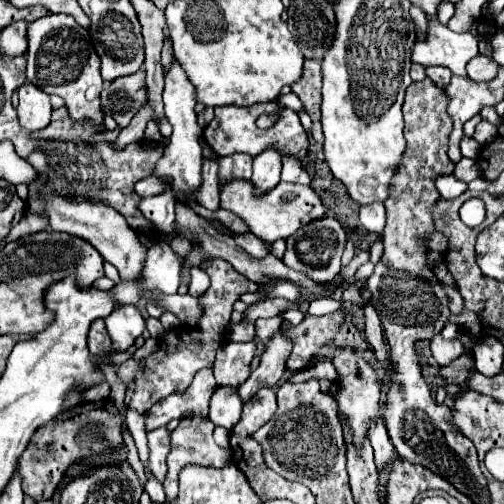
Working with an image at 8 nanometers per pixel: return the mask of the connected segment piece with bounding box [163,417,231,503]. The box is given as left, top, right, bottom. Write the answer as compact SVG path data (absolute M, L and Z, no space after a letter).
M188 417L182 419L178 427L171 433L171 453L167 457L167 465L169 465L169 473L165 477L165 503L171 503L177 497L177 475L179 471L187 465L187 463L199 463L199 465L207 465L207 467L215 467L221 469L223 465L227 465L227 461L231 459L231 449L223 449L217 447L213 441L214 425L208 418Z

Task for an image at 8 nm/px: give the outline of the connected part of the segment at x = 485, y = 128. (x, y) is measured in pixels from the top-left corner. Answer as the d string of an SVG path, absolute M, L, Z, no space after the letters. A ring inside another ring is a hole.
M482 120L476 127L473 137L479 144L484 146L491 143L498 136L497 128L488 121Z

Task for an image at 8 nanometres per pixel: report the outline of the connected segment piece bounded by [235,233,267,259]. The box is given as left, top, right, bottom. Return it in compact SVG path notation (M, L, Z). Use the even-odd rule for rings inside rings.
M251 233L235 237L235 243L237 243L239 247L243 247L251 257L259 257L259 259L263 259L263 257L267 255L267 249L265 249L263 241L261 241L261 239L257 239L257 237L255 237L255 235L251 235Z

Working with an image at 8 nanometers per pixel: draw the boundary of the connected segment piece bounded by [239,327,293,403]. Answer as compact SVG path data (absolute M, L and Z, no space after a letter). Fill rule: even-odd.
M283 327L271 335L271 339L267 341L267 349L261 355L259 367L249 375L249 379L239 387L239 395L243 399L243 403L247 403L247 399L251 399L251 395L255 395L255 391L259 391L261 387L273 387L281 381L283 373L285 373L285 363L287 357L291 355L293 343L291 339L287 339L289 335L283 331Z

